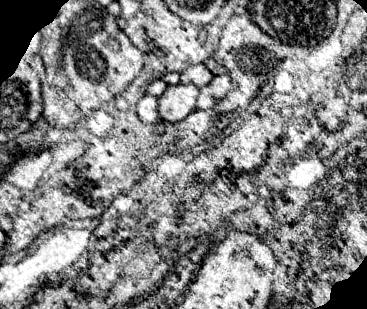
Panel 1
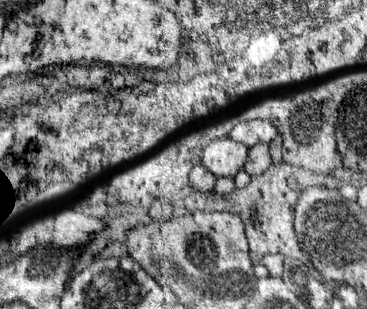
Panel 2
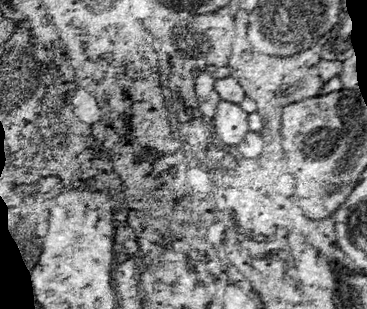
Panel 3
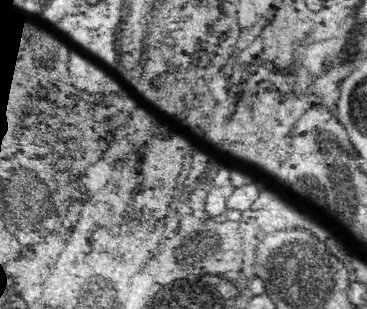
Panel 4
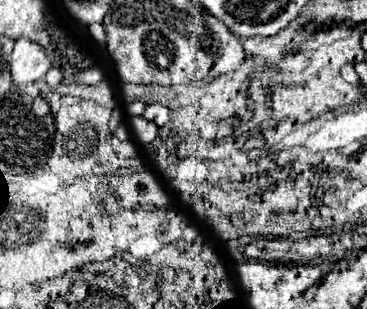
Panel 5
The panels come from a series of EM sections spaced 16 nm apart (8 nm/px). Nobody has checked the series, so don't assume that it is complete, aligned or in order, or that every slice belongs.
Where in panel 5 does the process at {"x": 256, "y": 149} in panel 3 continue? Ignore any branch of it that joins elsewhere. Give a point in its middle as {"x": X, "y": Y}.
{"x": 160, "y": 114}

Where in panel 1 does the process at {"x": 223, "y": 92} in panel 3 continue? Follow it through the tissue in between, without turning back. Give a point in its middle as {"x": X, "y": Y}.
{"x": 199, "y": 75}

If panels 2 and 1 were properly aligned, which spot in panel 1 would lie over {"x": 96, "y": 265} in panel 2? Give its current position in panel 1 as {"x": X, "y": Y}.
{"x": 13, "y": 137}

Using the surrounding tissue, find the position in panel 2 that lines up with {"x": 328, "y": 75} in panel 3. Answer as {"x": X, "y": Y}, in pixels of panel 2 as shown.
{"x": 269, "y": 263}

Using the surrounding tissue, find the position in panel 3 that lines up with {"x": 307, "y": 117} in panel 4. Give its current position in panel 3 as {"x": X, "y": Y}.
{"x": 306, "y": 212}

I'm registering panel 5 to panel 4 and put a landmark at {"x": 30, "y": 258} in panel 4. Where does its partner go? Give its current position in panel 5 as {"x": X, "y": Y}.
{"x": 38, "y": 306}

